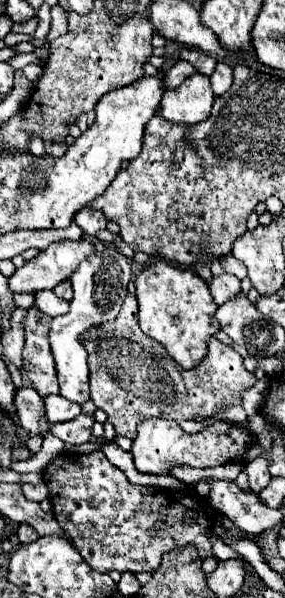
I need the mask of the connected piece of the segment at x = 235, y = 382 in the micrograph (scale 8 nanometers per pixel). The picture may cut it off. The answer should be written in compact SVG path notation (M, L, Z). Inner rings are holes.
M127 295L115 321L93 325L83 333L83 347L89 353L89 385L93 403L103 409L117 435L135 439L135 429L143 419L193 419L201 421L215 413L217 405L241 403L241 393L255 385L255 375L243 367L243 357L217 341L209 341L209 355L195 369L181 369L165 347L147 337L137 323L137 299Z

